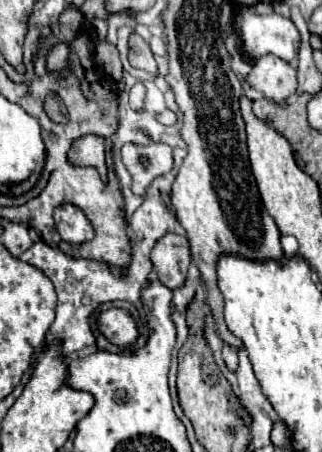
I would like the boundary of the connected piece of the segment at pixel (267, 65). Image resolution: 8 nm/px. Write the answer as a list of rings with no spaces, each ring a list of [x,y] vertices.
[[[267,54],[253,64],[251,74],[247,76],[251,88],[259,90],[265,98],[273,102],[285,102],[291,94],[297,92],[297,72],[289,62]]]

